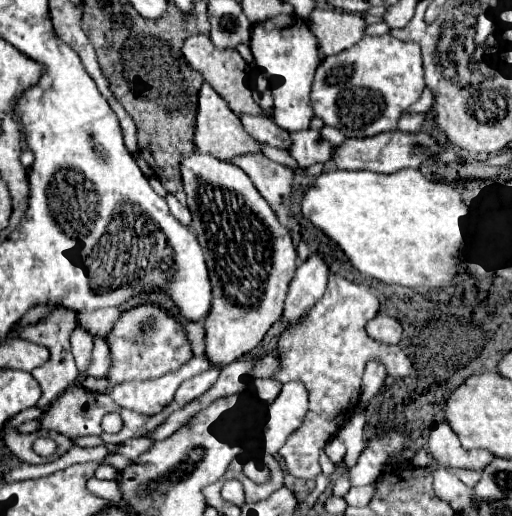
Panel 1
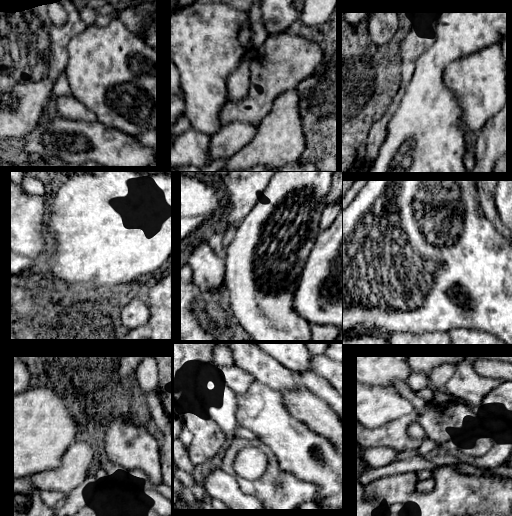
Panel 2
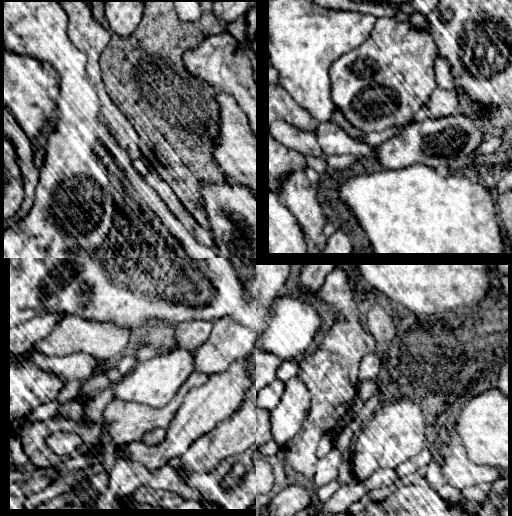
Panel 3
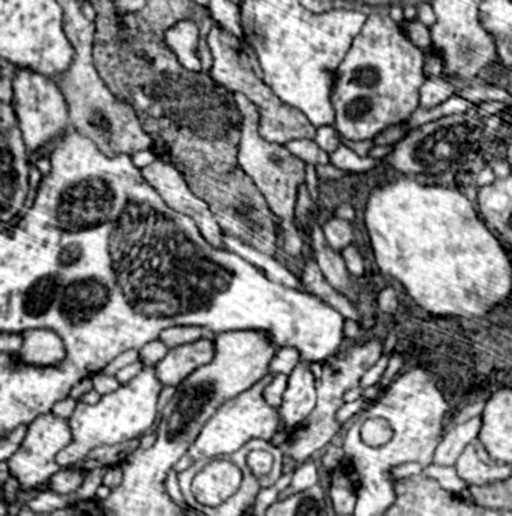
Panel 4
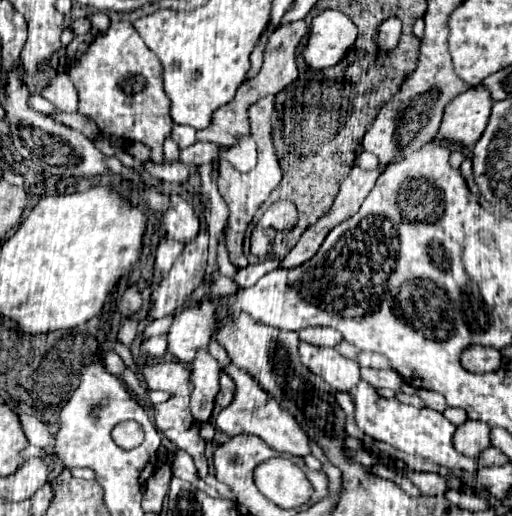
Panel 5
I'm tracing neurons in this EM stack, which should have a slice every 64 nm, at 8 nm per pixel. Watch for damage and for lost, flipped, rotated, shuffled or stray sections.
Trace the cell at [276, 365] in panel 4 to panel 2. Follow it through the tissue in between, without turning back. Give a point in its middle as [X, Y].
[246, 356]

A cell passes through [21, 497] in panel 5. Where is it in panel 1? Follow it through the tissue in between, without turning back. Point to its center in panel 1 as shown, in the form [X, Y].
[445, 445]

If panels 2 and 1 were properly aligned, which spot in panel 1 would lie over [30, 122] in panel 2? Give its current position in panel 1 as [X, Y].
[466, 129]

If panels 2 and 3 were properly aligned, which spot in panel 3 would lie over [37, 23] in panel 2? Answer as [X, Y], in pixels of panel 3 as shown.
[465, 21]

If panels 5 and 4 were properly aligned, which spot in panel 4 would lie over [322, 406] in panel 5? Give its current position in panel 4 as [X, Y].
[183, 404]

